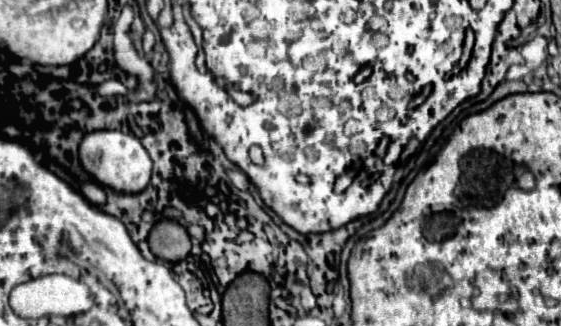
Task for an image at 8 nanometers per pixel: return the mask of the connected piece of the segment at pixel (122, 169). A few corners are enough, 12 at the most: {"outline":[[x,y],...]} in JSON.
{"outline":[[119,130],[87,134],[83,168],[103,186],[137,194],[151,180],[141,140]]}

